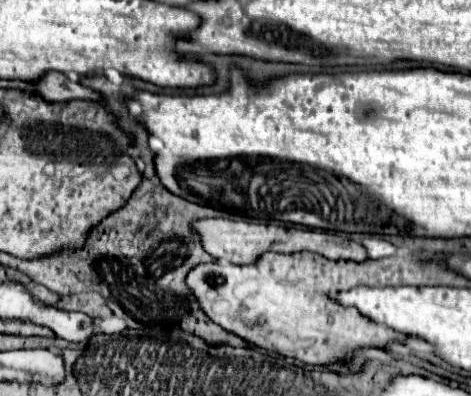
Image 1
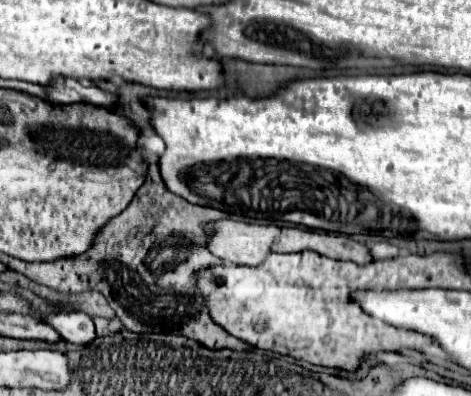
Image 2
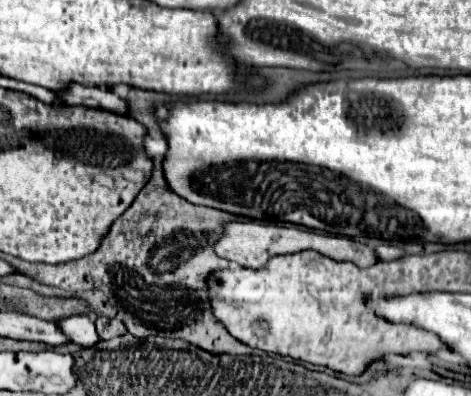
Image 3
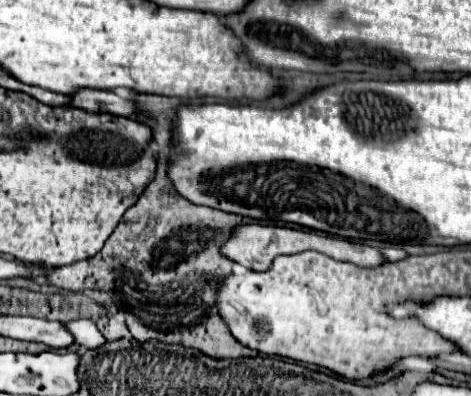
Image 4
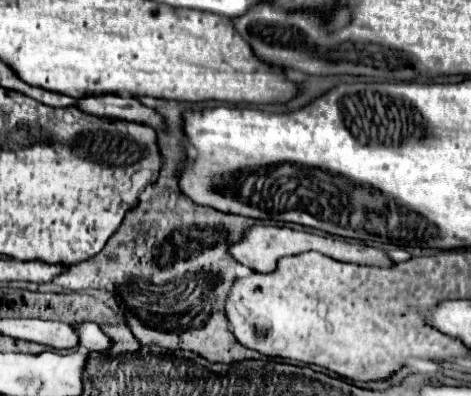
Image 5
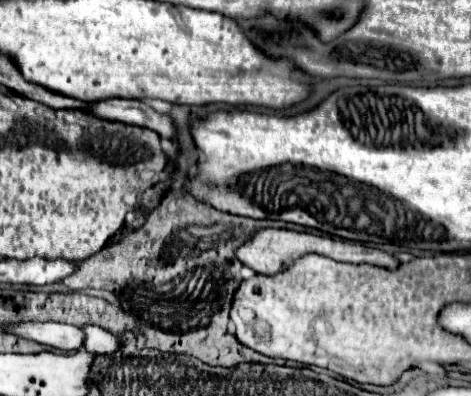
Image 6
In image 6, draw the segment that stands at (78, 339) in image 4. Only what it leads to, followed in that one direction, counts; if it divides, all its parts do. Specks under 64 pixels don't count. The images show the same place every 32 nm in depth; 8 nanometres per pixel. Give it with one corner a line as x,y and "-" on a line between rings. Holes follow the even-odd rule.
88,326
82,328
84,332
84,348
92,354
112,354
118,350
118,338
110,332
106,332
100,326

